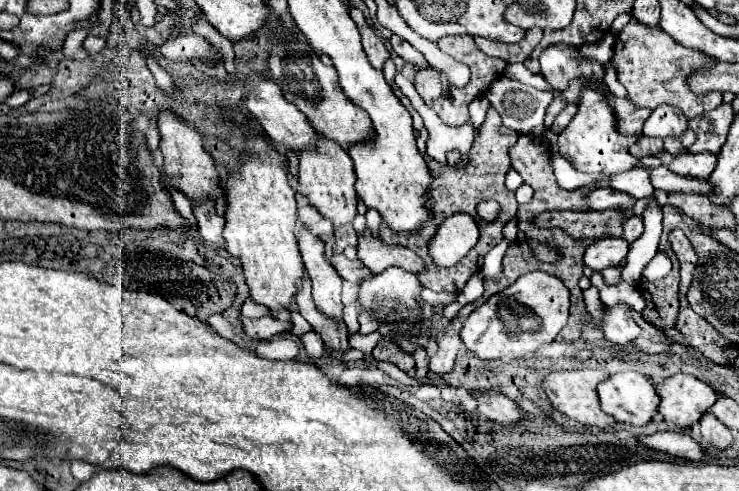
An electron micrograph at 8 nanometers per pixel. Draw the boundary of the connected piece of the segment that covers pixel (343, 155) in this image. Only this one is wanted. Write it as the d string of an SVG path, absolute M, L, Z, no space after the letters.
M320 138L316 148L302 150L296 190L304 194L310 200L310 206L316 208L326 220L330 220L332 226L344 226L346 222L352 222L358 214L358 196L354 190L354 180L356 176L352 170L352 160L342 146Z

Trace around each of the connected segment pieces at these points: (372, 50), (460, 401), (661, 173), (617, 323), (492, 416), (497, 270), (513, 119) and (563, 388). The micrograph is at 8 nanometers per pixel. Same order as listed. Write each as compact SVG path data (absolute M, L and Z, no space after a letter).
M350 8L350 18L356 22L356 26L358 26L358 30L360 30L362 48L364 48L364 52L366 52L366 56L368 56L368 62L370 62L374 68L382 70L384 64L386 64L386 60L390 58L390 52L386 50L382 38L376 36L376 32L368 26L368 22L366 22L362 10Z
M430 374L430 378L436 386L440 387L441 397L444 401L455 403L461 410L476 413L477 402L470 397L471 395L467 389L453 386L447 387L444 385L442 378L435 374Z
M661 165L650 169L650 180L654 188L666 190L666 192L700 192L704 196L710 194L708 180L692 180L671 172L667 167Z
M620 304L620 306L608 308L608 316L604 320L600 320L604 336L606 336L606 340L610 344L626 346L626 344L634 342L642 334L640 326L632 320L632 316L628 312L630 312L628 306Z
M488 392L484 396L476 396L476 400L478 400L480 416L492 422L500 422L508 426L518 426L520 422L524 422L524 414L520 412L518 404L510 398L504 398L502 394Z
M502 239L501 243L496 245L488 254L486 254L486 256L484 256L481 270L481 274L484 278L496 276L502 272L502 259L509 246L510 243L506 239Z
M506 76L492 80L484 96L498 110L506 128L528 136L542 134L544 114L550 100L554 98L548 92L536 90Z
M574 370L574 372L552 372L546 376L542 388L546 390L548 394L548 400L550 404L566 414L570 420L576 420L580 424L586 424L586 426L594 426L594 428L610 428L616 424L616 420L608 414L602 412L600 408L600 400L598 400L598 384L604 382L608 378L608 374L604 370Z

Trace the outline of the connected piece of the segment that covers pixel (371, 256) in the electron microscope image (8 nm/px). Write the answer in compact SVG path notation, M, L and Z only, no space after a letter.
M368 228L362 236L358 236L358 258L372 274L380 274L388 266L398 266L412 274L422 274L426 270L424 260L418 258L412 250L404 246L388 246L374 238Z

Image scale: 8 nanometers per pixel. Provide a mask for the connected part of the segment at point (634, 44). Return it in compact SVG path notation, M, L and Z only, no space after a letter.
M634 18L624 26L614 44L614 62L618 66L618 80L628 90L628 98L636 106L656 108L660 104L678 106L688 120L710 112L722 104L722 94L712 92L702 98L694 96L686 86L686 72L694 66L694 50L680 46L676 40L668 38L660 28L640 26Z

